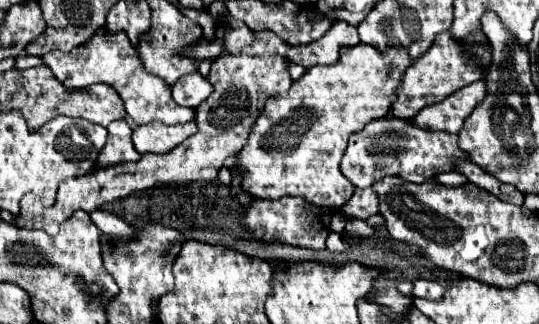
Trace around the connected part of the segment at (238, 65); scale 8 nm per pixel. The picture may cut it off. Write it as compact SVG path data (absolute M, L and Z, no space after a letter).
M231 21L231 27L223 29L223 33L217 33L225 39L223 55L211 65L209 83L213 85L213 93L203 105L197 109L197 127L199 131L183 141L177 149L171 153L155 155L147 153L135 163L127 165L115 165L109 169L95 169L83 177L71 177L61 183L55 209L63 213L63 221L69 219L75 211L95 211L105 203L111 203L115 199L129 197L131 193L145 191L153 187L155 183L183 183L183 181L213 181L217 179L219 167L223 161L247 143L247 137L251 133L251 127L255 125L257 117L261 115L267 97L287 93L291 87L291 75L289 65L297 63L303 67L313 65L335 65L339 59L341 47L355 47L359 43L357 27L337 21L323 37L317 41L311 41L311 45L287 45L283 39L279 39L271 31L251 31L241 21Z

